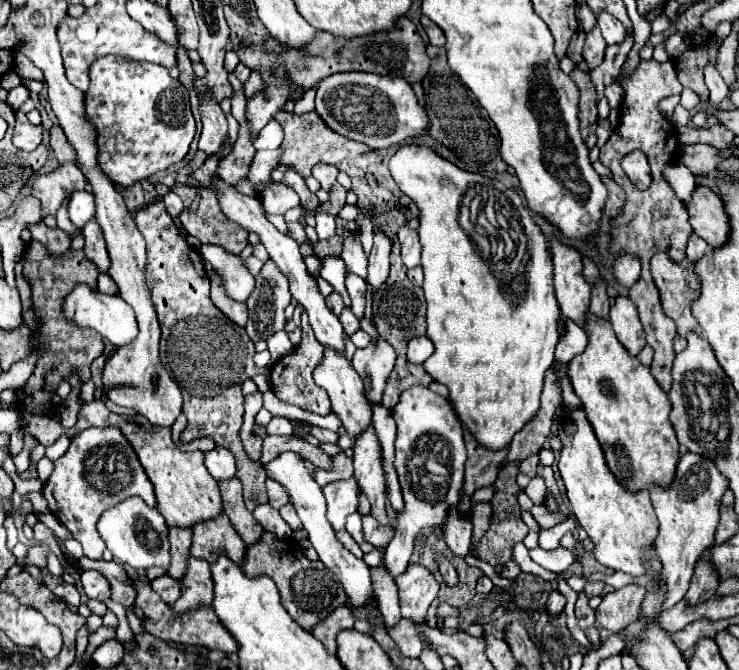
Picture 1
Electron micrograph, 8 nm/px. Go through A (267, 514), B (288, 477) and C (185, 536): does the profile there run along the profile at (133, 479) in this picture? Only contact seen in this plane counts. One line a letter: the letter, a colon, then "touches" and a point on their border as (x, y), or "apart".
A: apart
B: apart
C: apart

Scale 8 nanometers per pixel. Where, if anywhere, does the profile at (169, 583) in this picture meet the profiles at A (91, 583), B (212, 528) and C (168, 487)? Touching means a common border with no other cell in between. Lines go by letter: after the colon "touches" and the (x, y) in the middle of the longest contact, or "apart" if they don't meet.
A: apart
B: apart
C: apart

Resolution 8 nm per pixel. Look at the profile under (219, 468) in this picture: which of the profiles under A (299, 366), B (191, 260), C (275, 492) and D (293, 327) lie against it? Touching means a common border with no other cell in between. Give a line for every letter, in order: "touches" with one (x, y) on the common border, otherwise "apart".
A: apart
B: touches (232, 454)
C: apart
D: apart

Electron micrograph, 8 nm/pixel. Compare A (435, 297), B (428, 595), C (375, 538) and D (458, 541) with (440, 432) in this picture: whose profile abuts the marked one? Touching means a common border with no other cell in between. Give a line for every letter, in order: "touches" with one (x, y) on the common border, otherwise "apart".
A: touches (455, 412)
B: touches (405, 569)
C: touches (391, 538)
D: touches (447, 515)

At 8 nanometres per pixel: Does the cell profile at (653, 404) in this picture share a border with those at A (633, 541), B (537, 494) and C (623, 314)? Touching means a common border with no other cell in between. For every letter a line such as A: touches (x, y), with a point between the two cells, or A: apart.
A: touches (605, 458)
B: apart
C: touches (619, 340)

